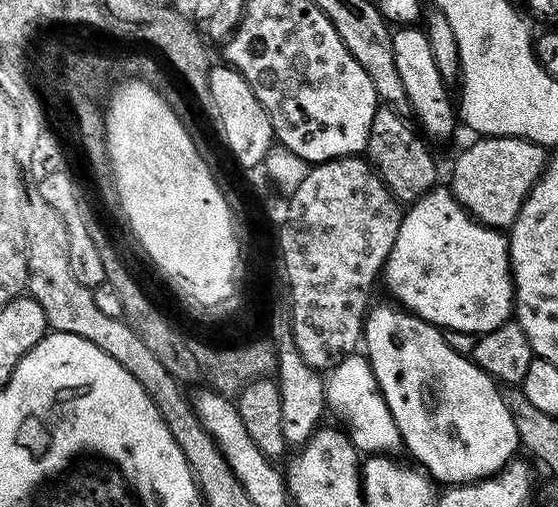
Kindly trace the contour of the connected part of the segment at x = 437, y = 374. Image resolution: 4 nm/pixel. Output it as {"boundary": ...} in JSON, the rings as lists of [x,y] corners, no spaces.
{"boundary":[[[374,305],[368,311],[363,331],[363,350],[383,392],[383,400],[387,400],[391,416],[395,416],[401,441],[407,450],[409,446],[409,454],[414,458],[412,461],[430,478],[438,483],[445,482],[443,484],[477,482],[481,478],[493,477],[508,462],[514,461],[516,454],[513,453],[519,450],[515,420],[511,420],[506,395],[497,391],[500,390],[498,383],[484,374],[472,357],[449,347],[438,327],[424,322],[400,305],[392,305]]]}

